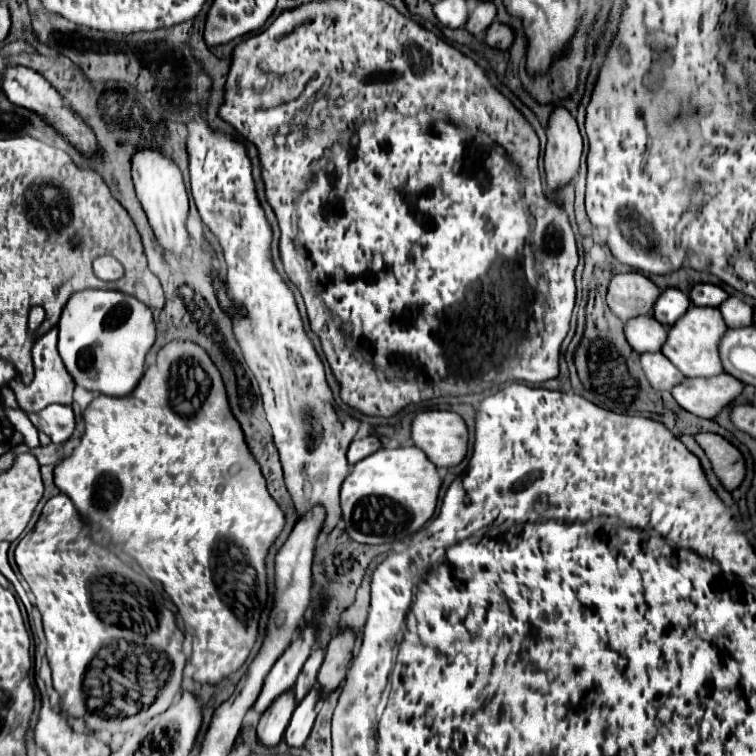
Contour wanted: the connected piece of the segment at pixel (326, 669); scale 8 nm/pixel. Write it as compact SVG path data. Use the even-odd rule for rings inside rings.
M340 630L332 636L324 664L318 672L318 690L326 698L330 692L334 692L340 682L346 678L346 670L350 668L350 660L354 654L354 634L350 630Z

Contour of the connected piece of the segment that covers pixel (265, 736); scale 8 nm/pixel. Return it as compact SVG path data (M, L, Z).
M290 690L288 694L284 694L284 698L276 698L276 702L262 714L258 728L256 728L258 742L262 746L274 748L282 740L294 708L296 708L296 702L294 702L292 690Z

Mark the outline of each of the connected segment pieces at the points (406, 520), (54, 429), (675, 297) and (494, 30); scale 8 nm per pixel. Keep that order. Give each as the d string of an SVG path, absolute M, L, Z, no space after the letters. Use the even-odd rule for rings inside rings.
M412 439L411 446L400 446L392 450L380 448L378 452L356 462L340 488L340 508L342 520L346 522L346 534L360 544L384 544L394 540L406 540L408 536L418 532L434 514L440 484L442 480L436 472L436 466L426 458L422 450L414 446Z
M52 404L46 406L40 414L28 414L32 424L50 436L54 444L64 444L74 432L74 410L72 406Z
M666 288L660 292L652 316L664 326L670 326L676 318L680 318L680 314L684 314L684 310L688 310L688 306L690 302L684 292L680 292L678 288Z
M492 22L490 26L488 26L488 30L486 30L486 44L490 46L490 48L498 48L498 50L506 50L506 48L510 48L510 44L512 44L512 30L508 28L508 26L504 26L504 24L500 24L500 22Z

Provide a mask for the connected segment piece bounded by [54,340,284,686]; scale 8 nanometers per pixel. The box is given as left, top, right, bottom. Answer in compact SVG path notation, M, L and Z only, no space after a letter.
M174 340L166 344L154 362L150 366L136 390L124 398L112 398L112 396L96 396L90 406L84 410L84 422L86 430L72 452L70 458L62 460L56 470L54 470L54 484L64 492L76 506L80 518L88 524L96 524L102 532L108 534L110 544L120 544L122 550L132 556L140 568L152 578L160 580L164 586L164 592L170 596L170 600L176 604L178 614L182 616L186 624L186 632L194 640L194 652L192 652L192 666L194 666L194 680L200 684L218 684L226 676L234 674L250 656L254 642L256 642L256 622L262 614L266 594L268 594L268 584L266 584L266 556L270 546L276 542L284 528L284 514L282 510L274 504L266 490L266 480L260 472L260 466L256 466L256 460L252 454L248 454L248 446L244 442L244 434L240 426L236 426L236 420L232 420L232 414L228 410L228 398L224 392L224 384L220 378L220 372L208 358L208 354L194 342L184 342L184 340Z

